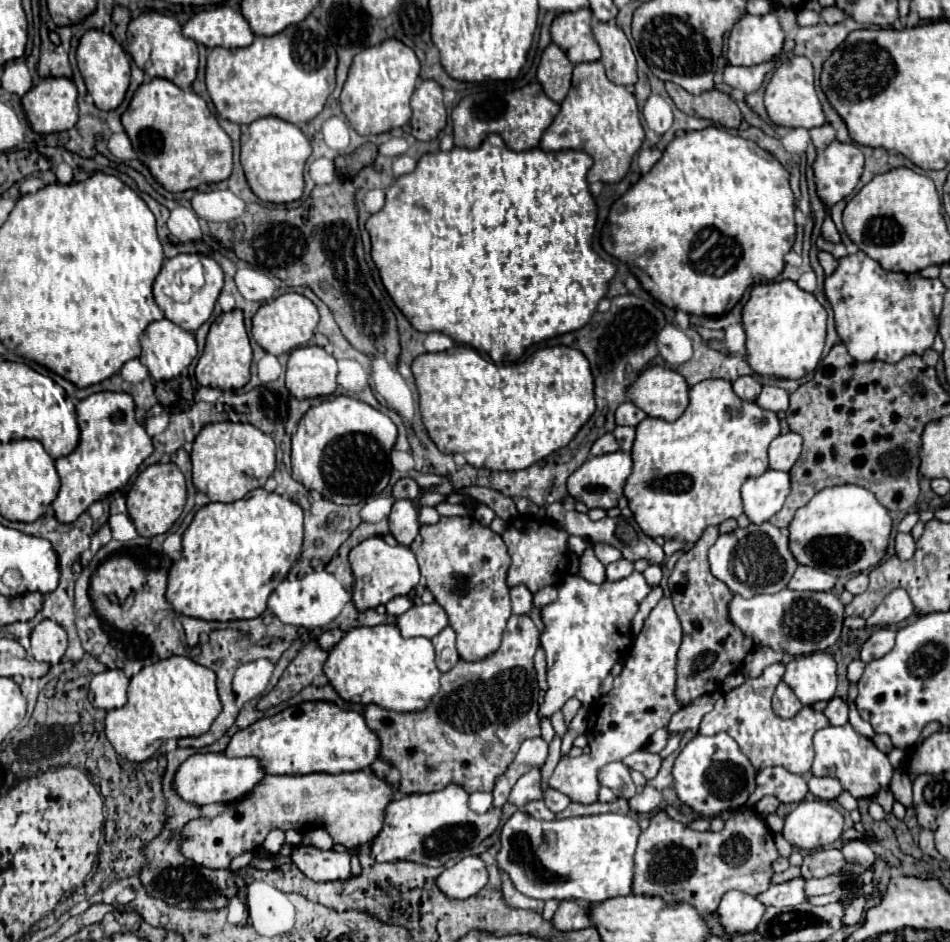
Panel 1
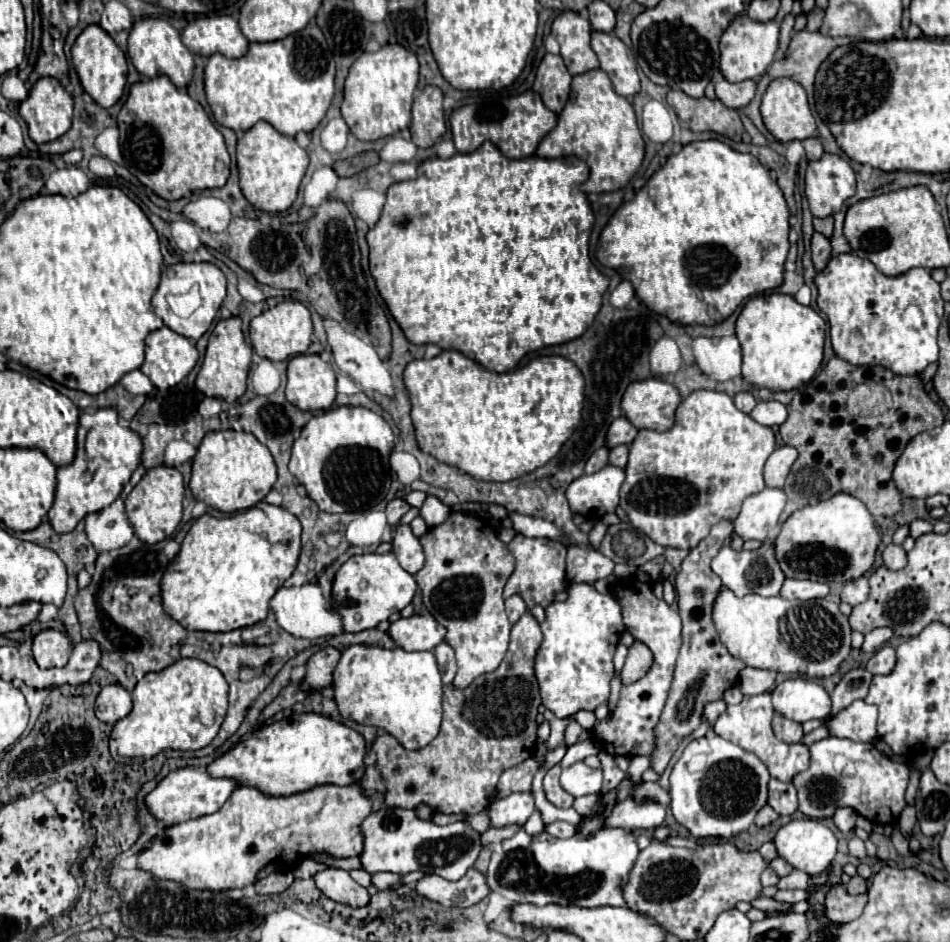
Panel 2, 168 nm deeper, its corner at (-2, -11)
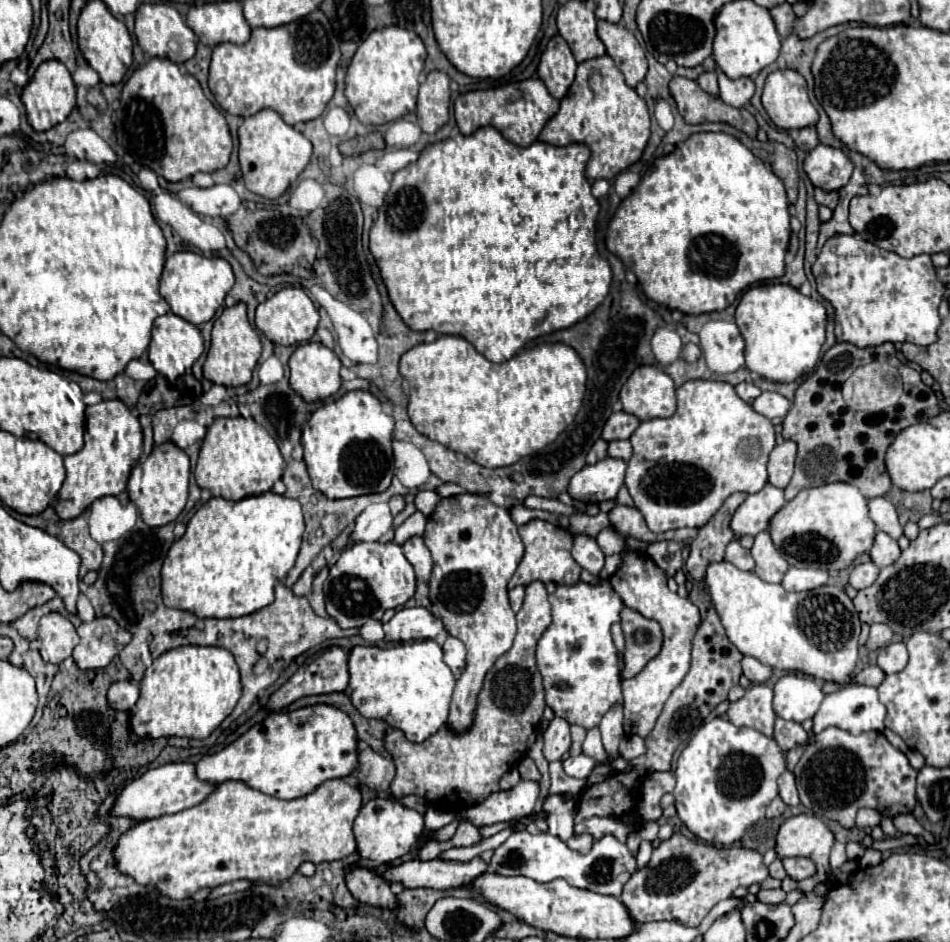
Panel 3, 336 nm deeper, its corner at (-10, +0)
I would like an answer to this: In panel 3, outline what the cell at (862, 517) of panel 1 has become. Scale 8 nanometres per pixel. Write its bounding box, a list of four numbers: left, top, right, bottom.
[770,483,876,571]

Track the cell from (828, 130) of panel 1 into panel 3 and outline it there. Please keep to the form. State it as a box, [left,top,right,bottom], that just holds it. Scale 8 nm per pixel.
[790,127,820,151]

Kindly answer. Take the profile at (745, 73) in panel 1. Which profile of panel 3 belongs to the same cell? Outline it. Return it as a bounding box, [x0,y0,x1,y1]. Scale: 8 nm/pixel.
[718,71,754,107]

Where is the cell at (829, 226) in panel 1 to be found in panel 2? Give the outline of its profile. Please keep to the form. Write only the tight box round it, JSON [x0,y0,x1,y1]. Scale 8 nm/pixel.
[804,154,856,218]

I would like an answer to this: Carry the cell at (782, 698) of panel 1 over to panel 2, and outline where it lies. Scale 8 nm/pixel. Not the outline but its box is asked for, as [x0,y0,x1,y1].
[772,714,802,744]

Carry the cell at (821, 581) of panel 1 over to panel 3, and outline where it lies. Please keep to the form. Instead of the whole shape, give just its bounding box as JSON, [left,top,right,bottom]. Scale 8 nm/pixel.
[782,567,828,591]

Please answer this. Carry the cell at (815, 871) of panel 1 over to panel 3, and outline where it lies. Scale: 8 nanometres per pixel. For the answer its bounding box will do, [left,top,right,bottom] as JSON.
[758,889,786,903]

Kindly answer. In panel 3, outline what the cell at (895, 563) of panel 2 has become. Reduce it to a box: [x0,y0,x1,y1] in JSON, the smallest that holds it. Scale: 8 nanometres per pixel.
[870,533,900,567]

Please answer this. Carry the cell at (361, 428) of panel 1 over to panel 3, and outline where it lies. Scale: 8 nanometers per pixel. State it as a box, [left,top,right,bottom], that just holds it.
[302,391,394,499]

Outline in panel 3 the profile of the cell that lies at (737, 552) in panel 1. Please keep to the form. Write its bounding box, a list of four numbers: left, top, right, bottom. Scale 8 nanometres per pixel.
[726,539,756,571]

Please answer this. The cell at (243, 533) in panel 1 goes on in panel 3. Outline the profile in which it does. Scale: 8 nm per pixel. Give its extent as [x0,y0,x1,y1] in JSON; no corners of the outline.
[162,491,304,619]

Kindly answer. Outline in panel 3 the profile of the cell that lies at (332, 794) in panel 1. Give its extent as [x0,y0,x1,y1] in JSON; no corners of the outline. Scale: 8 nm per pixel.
[114,779,362,899]

